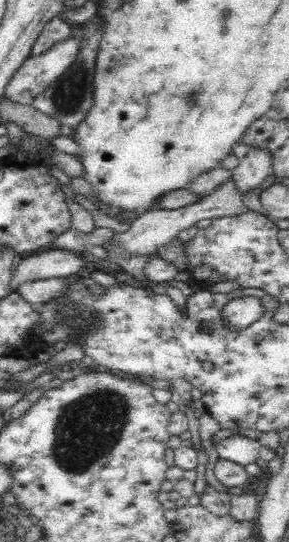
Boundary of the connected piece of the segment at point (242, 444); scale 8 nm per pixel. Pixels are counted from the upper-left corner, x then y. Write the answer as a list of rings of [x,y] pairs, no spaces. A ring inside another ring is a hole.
[[[235,435],[221,440],[215,448],[220,458],[231,460],[244,467],[260,458],[258,439]]]

